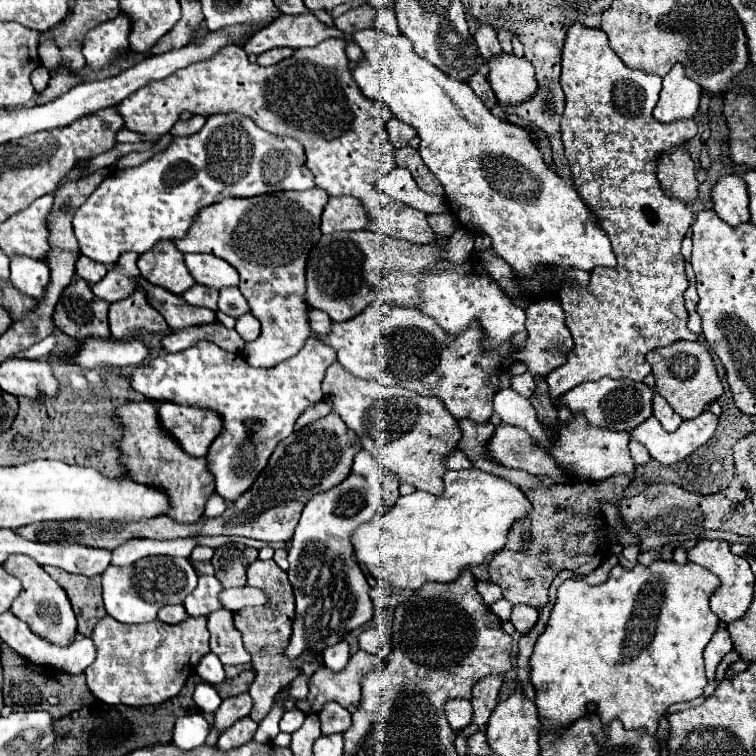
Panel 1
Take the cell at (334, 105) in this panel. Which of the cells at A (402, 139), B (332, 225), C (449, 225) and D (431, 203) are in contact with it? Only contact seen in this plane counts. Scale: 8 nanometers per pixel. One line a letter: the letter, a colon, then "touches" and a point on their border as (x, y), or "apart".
A: touches (387, 133)
B: touches (357, 201)
C: touches (430, 225)
D: touches (396, 198)

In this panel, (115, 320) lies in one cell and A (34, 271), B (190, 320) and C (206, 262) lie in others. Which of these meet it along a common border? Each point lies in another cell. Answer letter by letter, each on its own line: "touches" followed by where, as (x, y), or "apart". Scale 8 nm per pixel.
A: apart
B: touches (154, 307)
C: apart

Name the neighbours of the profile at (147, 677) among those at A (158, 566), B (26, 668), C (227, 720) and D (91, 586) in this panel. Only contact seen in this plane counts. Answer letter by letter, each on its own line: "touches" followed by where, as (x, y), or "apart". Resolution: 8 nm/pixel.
A: touches (127, 622)
B: touches (89, 688)
C: apart
D: touches (95, 624)

